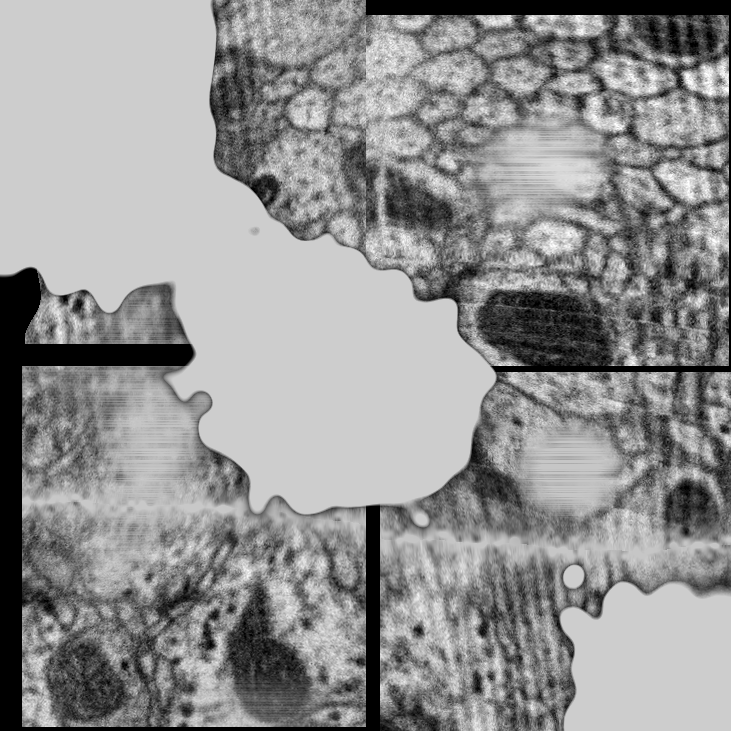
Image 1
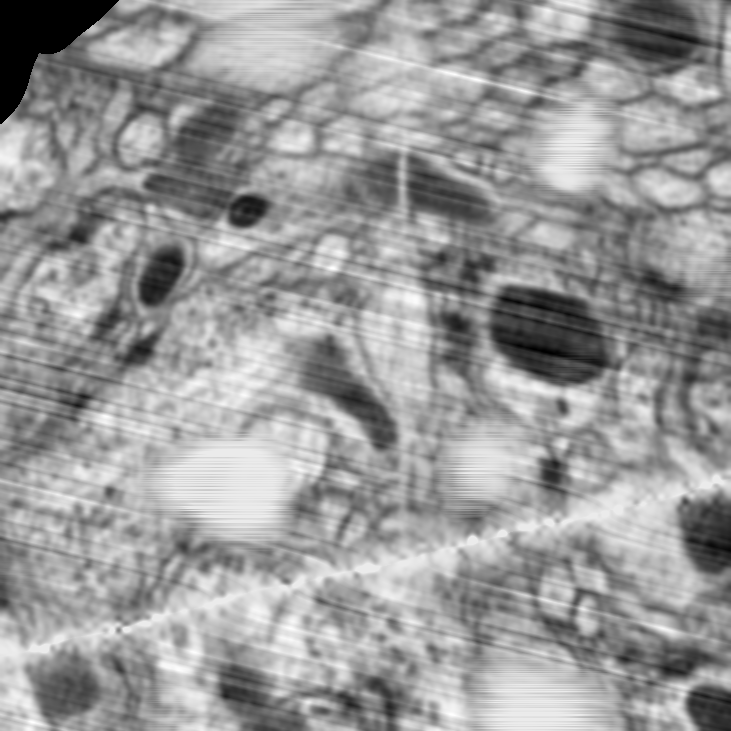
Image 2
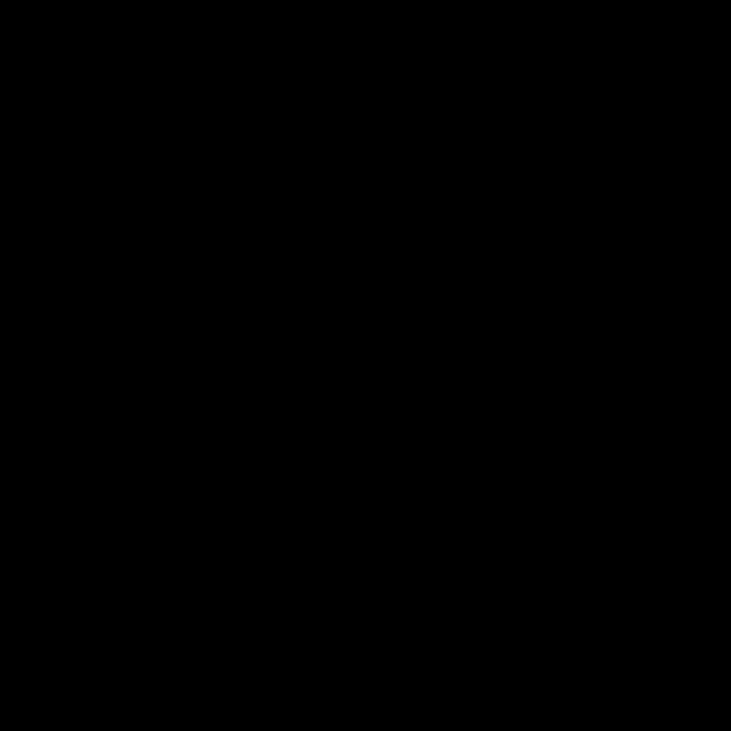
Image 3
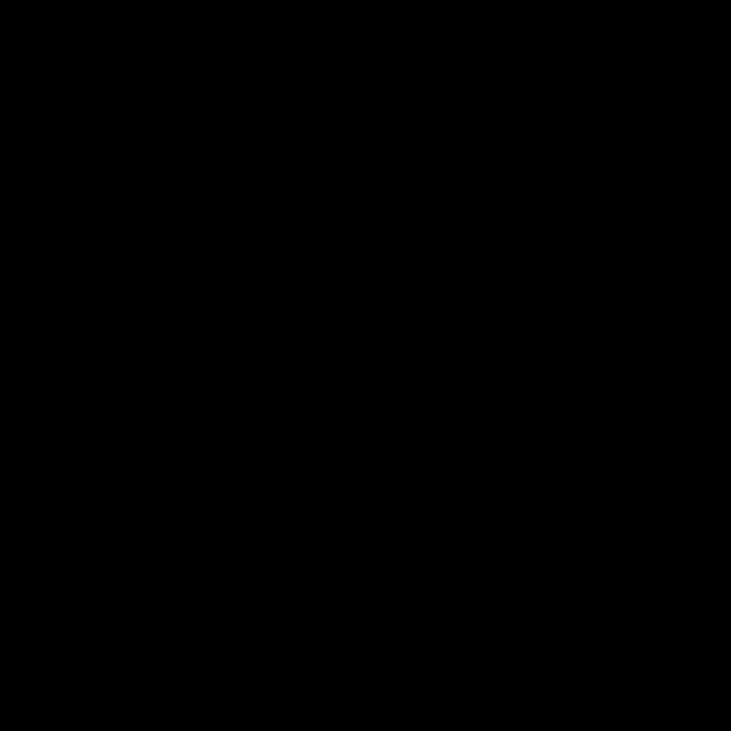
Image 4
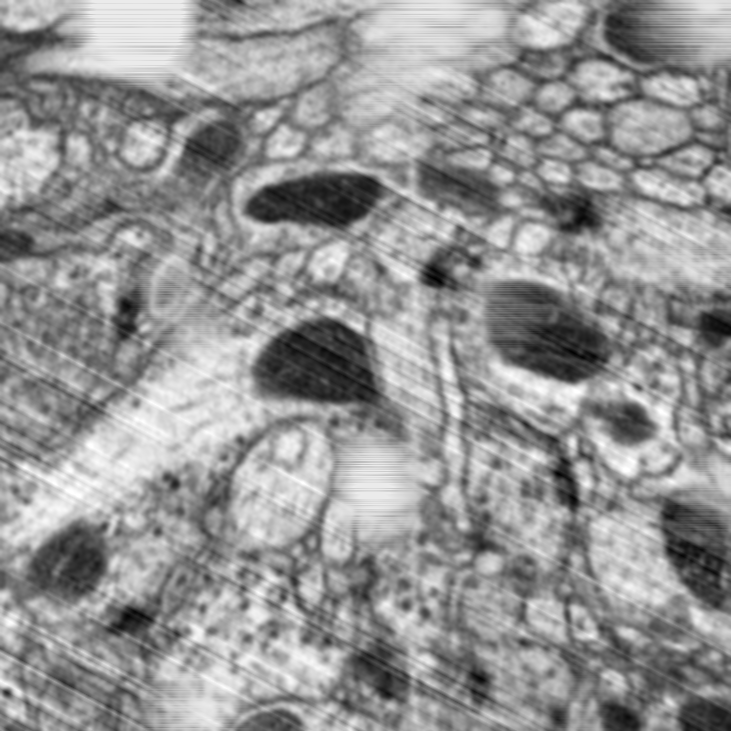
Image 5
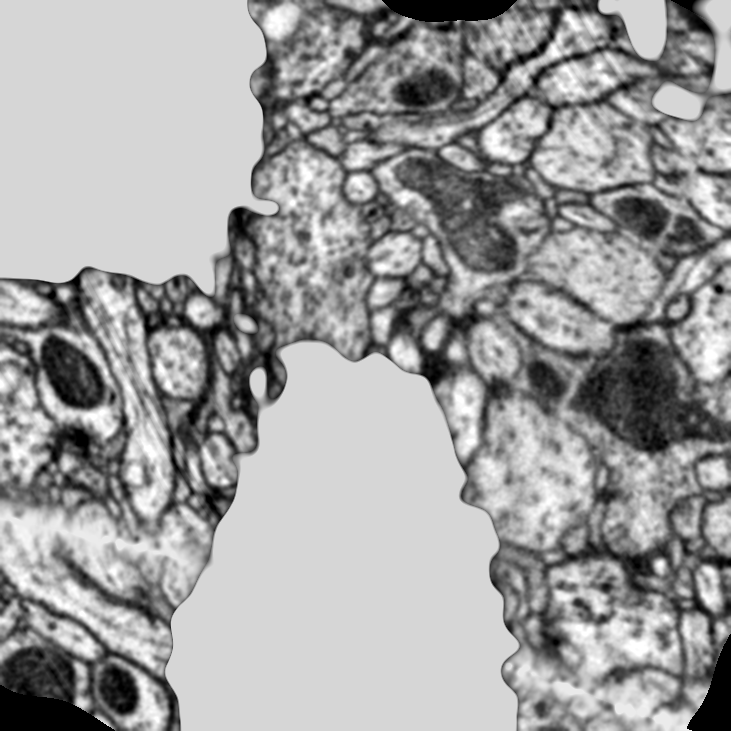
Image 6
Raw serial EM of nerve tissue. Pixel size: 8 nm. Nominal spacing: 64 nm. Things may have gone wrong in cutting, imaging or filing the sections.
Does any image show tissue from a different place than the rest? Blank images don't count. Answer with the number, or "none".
6

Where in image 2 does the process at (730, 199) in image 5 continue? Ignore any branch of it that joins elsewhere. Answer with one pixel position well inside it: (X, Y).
(728, 179)

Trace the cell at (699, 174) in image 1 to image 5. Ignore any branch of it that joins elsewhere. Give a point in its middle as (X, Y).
(654, 183)

